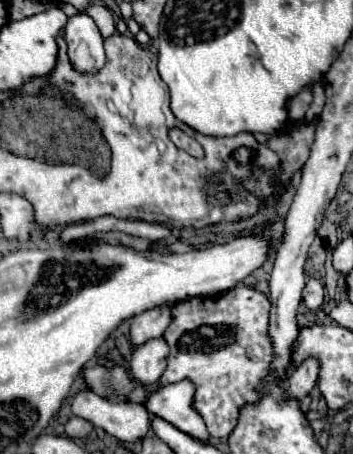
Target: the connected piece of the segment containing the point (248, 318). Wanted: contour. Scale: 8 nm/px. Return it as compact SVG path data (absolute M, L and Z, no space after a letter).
M239 284L219 296L179 302L171 314L173 320L163 334L171 352L159 386L183 378L193 380L195 410L203 416L209 436L227 438L237 426L241 408L263 398L259 386L271 374L275 356L269 338L269 300L255 288Z

